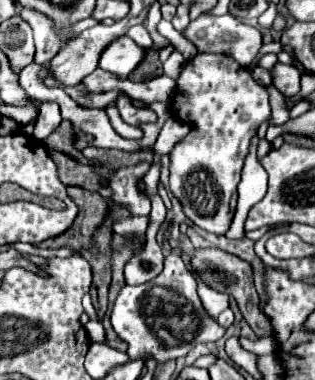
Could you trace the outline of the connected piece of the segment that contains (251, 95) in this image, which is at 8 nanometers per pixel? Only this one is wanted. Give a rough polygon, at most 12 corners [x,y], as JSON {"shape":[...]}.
{"shape":[[225,54],[187,60],[171,112],[195,124],[169,188],[225,234],[269,94]]}

